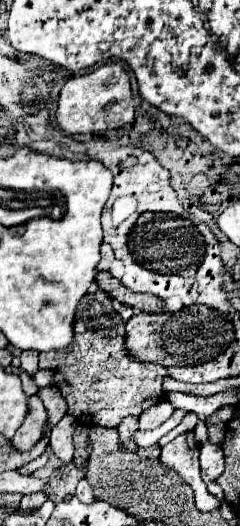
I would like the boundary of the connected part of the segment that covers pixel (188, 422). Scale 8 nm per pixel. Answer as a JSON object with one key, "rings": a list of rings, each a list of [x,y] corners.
{"rings":[[[191,412],[191,414],[187,414],[185,418],[183,418],[183,422],[177,426],[177,428],[173,428],[169,434],[165,434],[161,440],[159,440],[159,446],[165,446],[167,442],[171,442],[175,436],[179,436],[179,434],[185,434],[185,432],[191,432],[193,428],[195,428],[195,424],[197,424],[197,416]]]}

